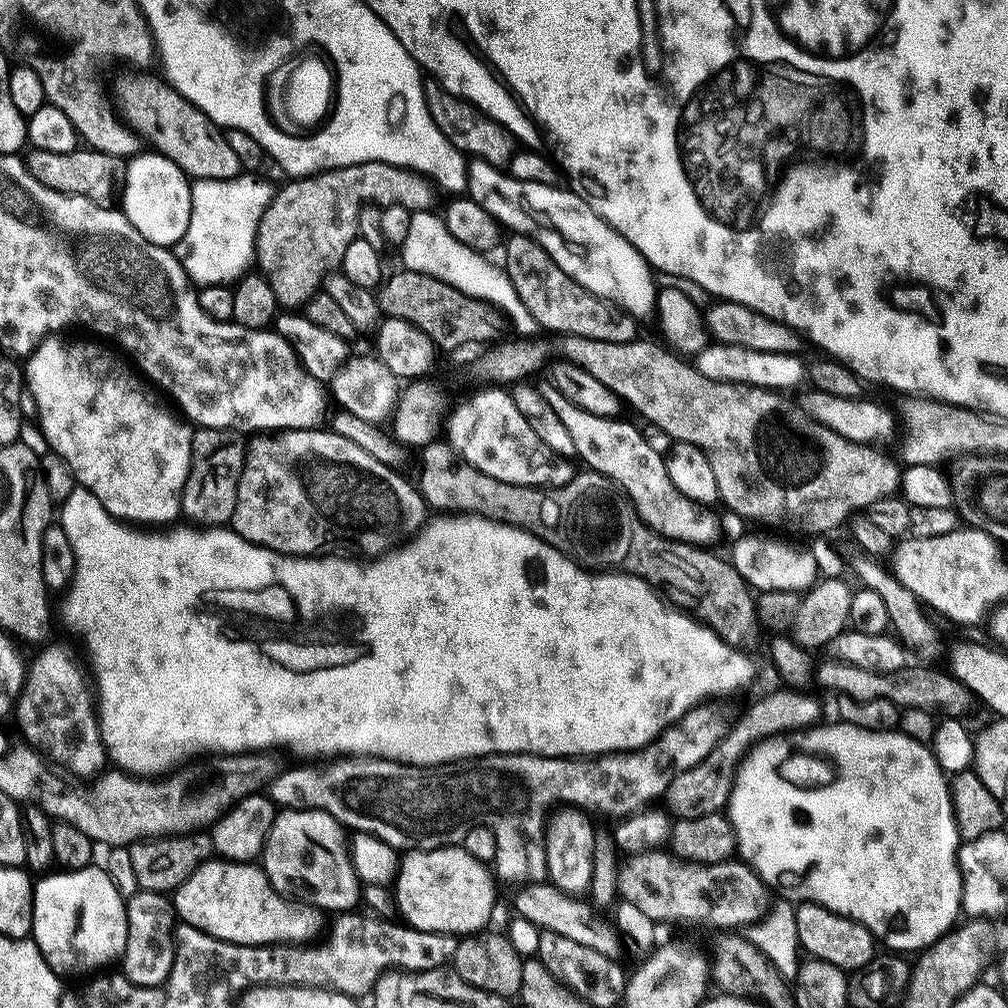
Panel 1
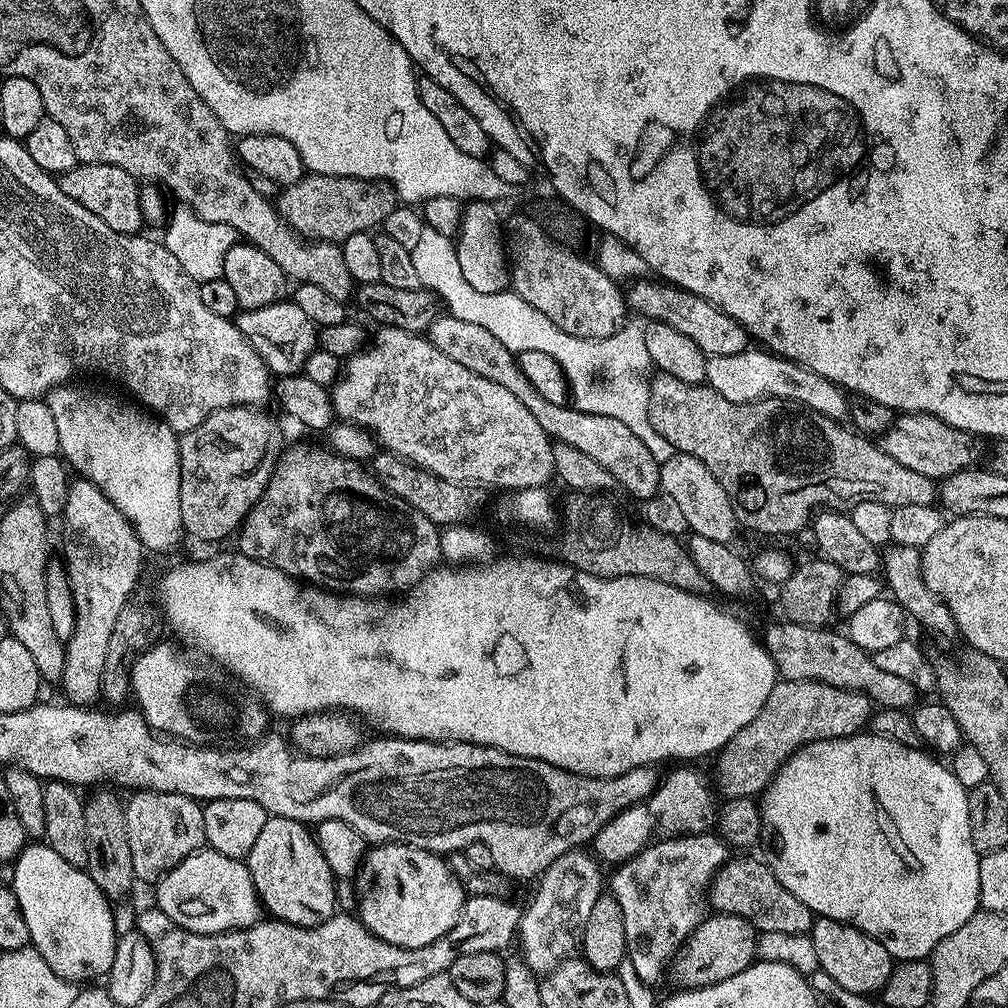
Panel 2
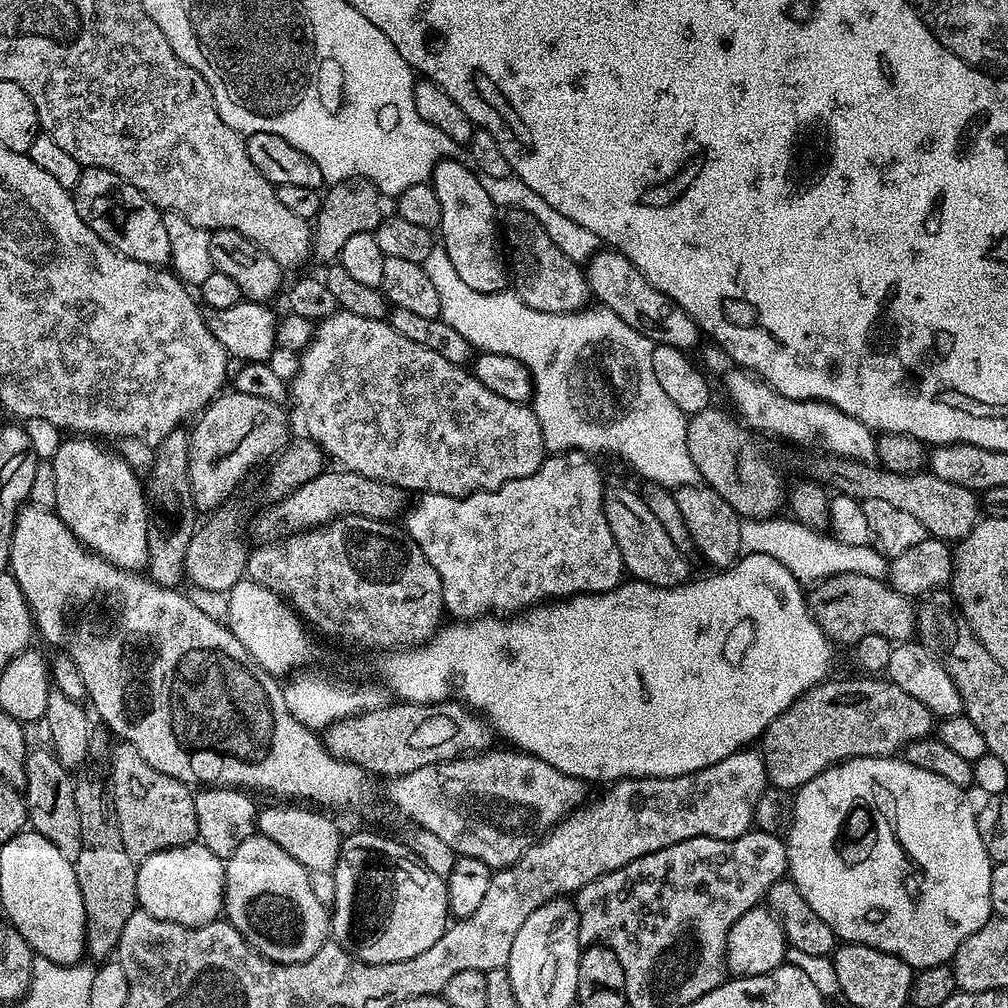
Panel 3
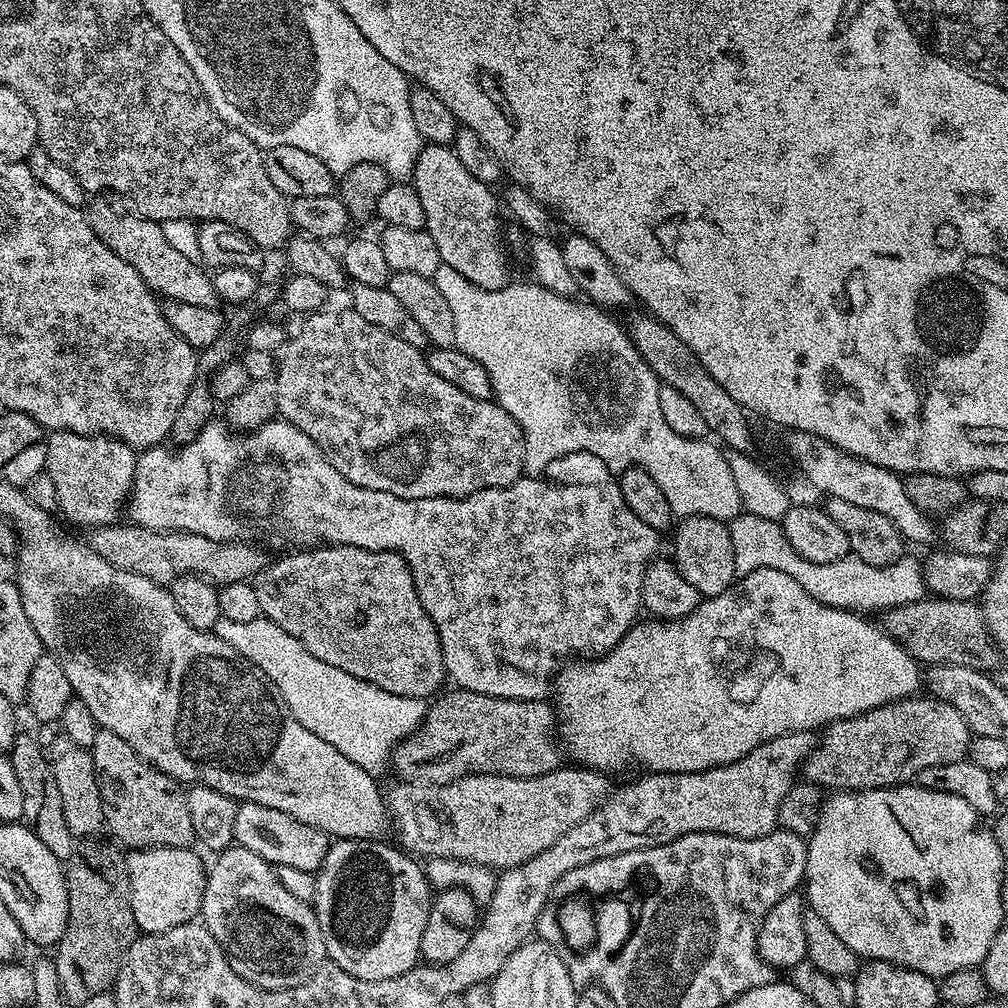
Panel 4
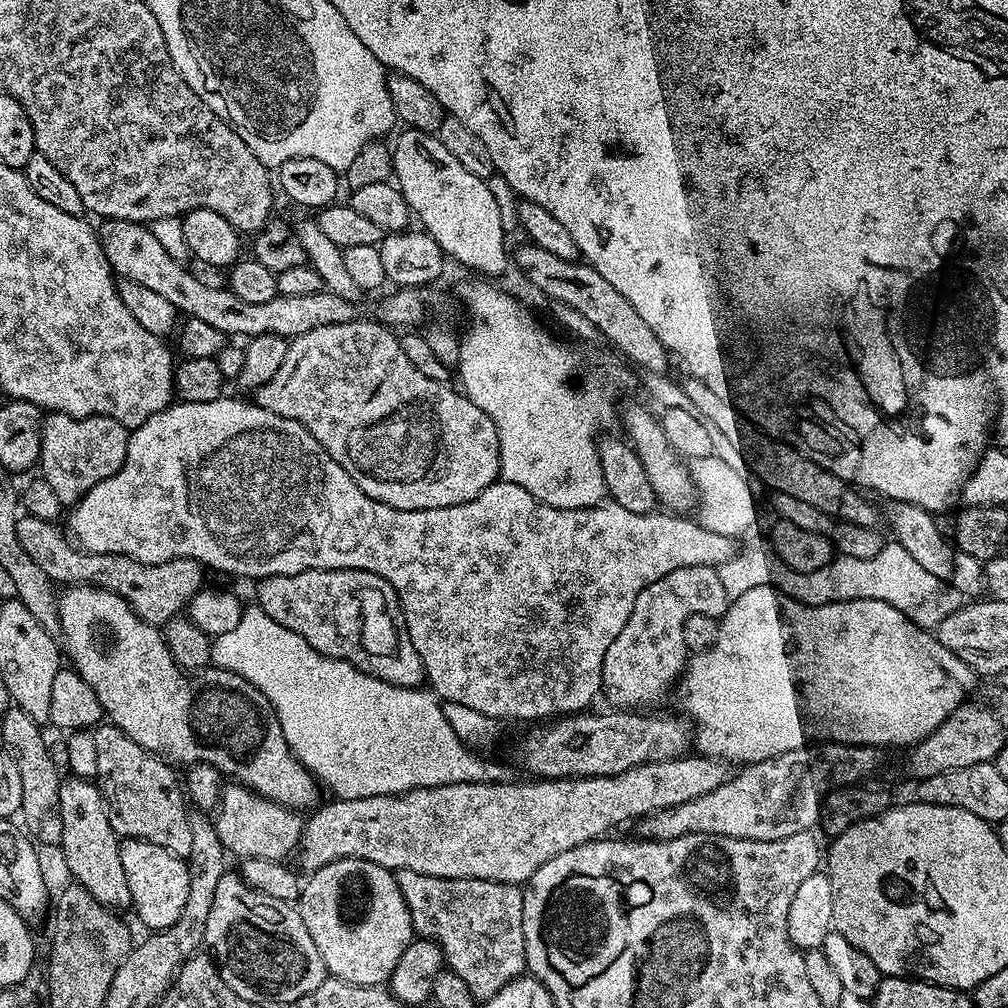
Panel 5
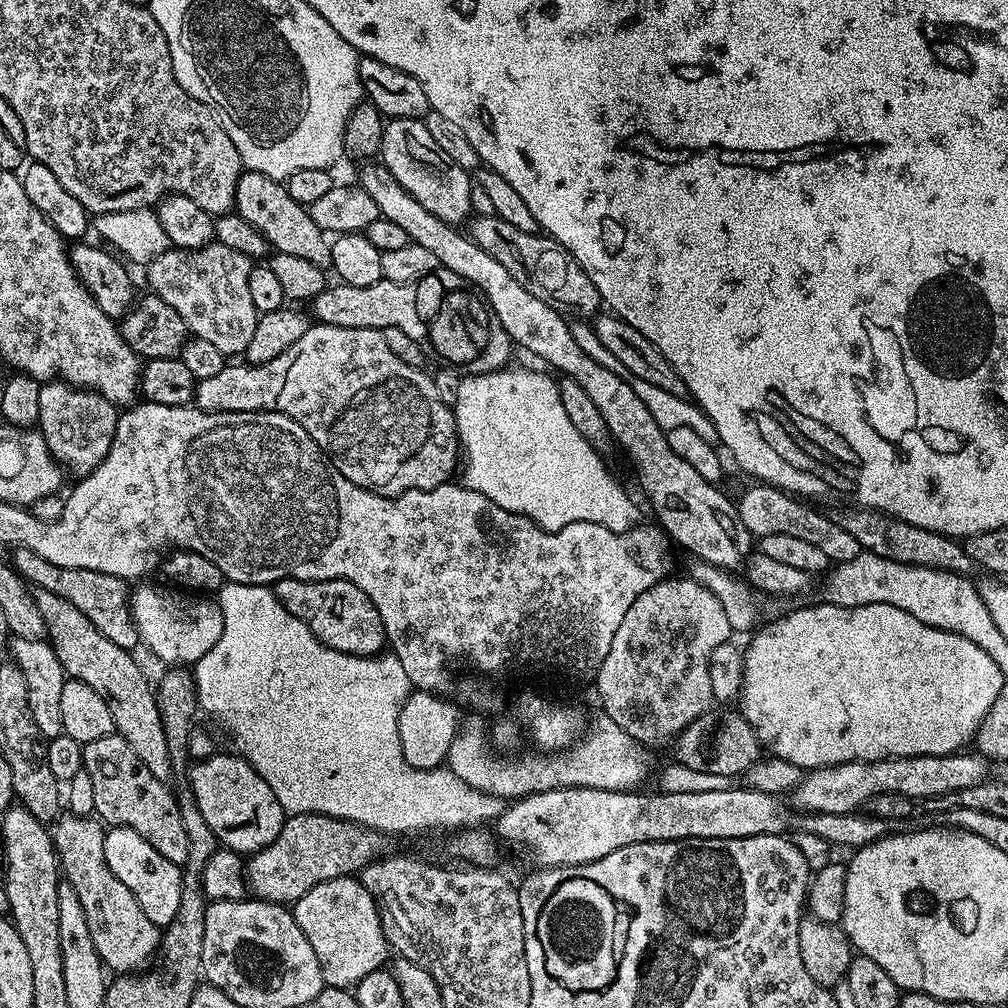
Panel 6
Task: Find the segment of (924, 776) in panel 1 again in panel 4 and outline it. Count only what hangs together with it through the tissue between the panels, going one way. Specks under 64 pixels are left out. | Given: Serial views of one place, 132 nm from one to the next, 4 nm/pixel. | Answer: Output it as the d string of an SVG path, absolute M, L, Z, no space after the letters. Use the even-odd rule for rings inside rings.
M915 782L895 784L893 788L862 788L859 792L840 790L829 796L832 797L823 801L816 829L806 840L808 861L802 888L806 893L807 907L816 912L818 918L822 918L826 926L830 926L830 930L834 930L834 934L838 934L838 938L842 938L842 942L846 942L846 946L850 946L850 950L854 950L854 954L865 961L890 962L899 968L909 968L933 978L943 978L954 974L954 970L983 965L994 938L1006 920L1006 913L1002 910L1002 882L1006 878L1006 862L991 831L980 825L983 824L982 817L976 813L974 806L958 798L958 794L921 788Z

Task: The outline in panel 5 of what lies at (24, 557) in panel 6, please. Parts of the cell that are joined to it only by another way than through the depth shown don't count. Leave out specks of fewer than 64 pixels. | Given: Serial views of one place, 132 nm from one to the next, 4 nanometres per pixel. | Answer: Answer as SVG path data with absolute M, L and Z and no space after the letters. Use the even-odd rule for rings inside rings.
M24 514L16 521L18 542L28 548L30 558L46 570L53 582L60 586L91 586L105 588L121 596L130 607L148 624L164 626L169 619L181 610L205 587L205 565L183 556L161 564L143 564L122 554L94 554L77 546L65 533L60 533L61 525L44 521L42 518Z

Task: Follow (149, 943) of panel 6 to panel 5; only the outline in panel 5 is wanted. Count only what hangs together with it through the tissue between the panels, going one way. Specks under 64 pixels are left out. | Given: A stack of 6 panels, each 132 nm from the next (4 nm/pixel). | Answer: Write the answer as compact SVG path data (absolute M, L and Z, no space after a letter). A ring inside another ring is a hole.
M69 775L60 781L58 802L62 810L62 838L58 848L59 851L64 851L64 864L72 871L71 879L105 907L113 910L127 909L132 899L130 886L126 886L126 870L122 870L122 840L110 826L99 787L92 780Z

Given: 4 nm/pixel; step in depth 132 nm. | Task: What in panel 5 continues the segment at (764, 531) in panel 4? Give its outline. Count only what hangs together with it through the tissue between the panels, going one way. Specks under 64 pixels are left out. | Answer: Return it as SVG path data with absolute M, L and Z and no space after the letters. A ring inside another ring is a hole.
M898 542L885 543L884 549L874 558L850 558L837 555L822 570L799 572L790 570L782 561L774 558L767 543L748 544L739 549L733 560L727 560L719 569L722 582L729 597L735 598L754 590L756 586L771 584L773 588L802 604L833 604L847 600L877 600L902 610L920 628L935 630L942 618L950 618L958 610L962 597L954 586L942 582L935 574L930 574Z

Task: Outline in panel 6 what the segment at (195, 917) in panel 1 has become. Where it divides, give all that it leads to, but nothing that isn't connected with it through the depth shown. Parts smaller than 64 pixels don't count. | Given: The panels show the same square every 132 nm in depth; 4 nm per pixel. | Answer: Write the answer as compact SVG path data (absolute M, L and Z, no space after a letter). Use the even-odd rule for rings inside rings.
M109 827L104 833L104 849L106 850L106 866L114 870L114 875L124 883L130 894L134 894L138 906L163 930L170 922L174 922L174 914L178 914L178 902L182 902L184 878L181 865L170 862L170 858L162 858L142 834L129 828Z

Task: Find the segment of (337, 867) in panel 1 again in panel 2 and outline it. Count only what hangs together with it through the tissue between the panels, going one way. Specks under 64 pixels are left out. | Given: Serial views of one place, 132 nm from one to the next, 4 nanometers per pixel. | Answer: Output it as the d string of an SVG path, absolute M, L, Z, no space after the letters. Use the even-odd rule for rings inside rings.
M269 816L266 826L262 826L262 834L258 834L258 842L254 842L254 846L246 858L261 905L267 911L269 908L272 911L271 915L285 924L304 926L309 922L316 922L321 918L333 915L338 908L336 897L338 884L334 879L332 867L326 862L319 843L314 839L310 828L308 832L308 828L307 823L298 820L282 818L281 816Z

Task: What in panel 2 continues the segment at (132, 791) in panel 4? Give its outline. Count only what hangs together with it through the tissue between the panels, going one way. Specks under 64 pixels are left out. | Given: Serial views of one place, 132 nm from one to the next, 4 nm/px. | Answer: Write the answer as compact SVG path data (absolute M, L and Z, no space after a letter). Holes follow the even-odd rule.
M136 790L128 800L124 824L128 827L126 841L137 881L161 879L171 868L201 851L206 844L204 810L199 800L192 800L177 792Z

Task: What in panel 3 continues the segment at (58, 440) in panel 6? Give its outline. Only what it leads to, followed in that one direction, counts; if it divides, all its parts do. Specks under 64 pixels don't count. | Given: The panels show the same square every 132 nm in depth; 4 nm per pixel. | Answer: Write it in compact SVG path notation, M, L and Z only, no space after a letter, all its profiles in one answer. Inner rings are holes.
M68 438L56 448L56 453L50 457L54 470L58 498L55 513L61 522L74 533L88 549L98 554L108 564L118 566L127 572L143 573L148 566L147 556L147 524L149 516L149 501L146 499L146 488L138 477L137 469L131 466L120 455L119 451L103 448L92 438Z

